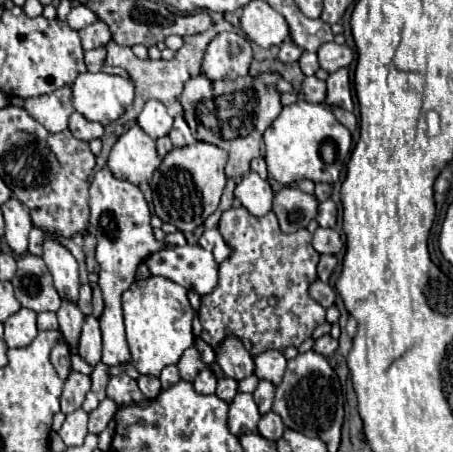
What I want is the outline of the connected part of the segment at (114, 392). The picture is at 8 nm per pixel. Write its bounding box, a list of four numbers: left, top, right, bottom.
[107,375,143,405]

